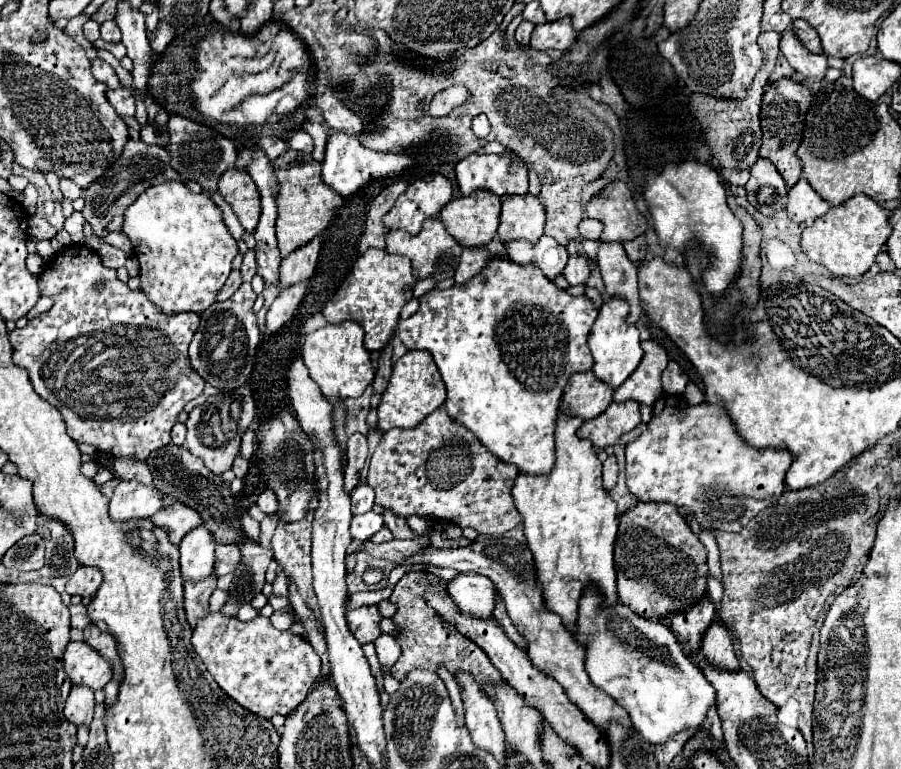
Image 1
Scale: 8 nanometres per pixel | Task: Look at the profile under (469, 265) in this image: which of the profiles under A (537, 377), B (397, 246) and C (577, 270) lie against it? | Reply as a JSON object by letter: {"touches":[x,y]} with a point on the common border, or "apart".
{"A":{"touches":[474,275]},"B":{"touches":[458,263]},"C":"apart"}

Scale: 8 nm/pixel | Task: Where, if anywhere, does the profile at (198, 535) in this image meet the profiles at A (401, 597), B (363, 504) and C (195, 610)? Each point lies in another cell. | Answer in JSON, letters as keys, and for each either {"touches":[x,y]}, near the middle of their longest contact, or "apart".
{"A":"apart","B":"apart","C":{"touches":[200,579]}}

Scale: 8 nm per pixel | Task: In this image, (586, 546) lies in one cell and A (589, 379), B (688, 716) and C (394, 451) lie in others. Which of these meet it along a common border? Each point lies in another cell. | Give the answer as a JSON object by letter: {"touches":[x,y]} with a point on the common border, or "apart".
{"A":{"touches":[572,415]},"B":{"touches":[579,600]},"C":{"touches":[514,501]}}

